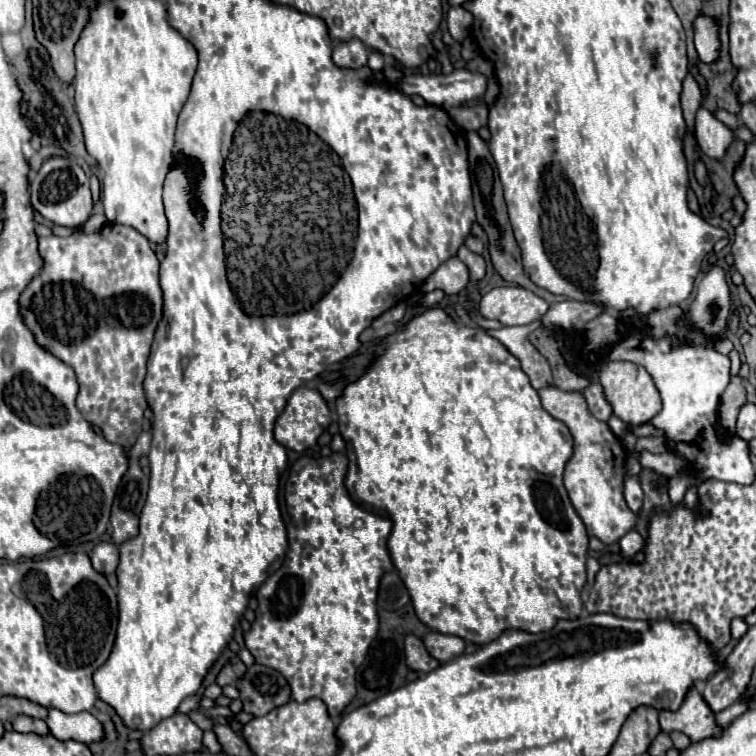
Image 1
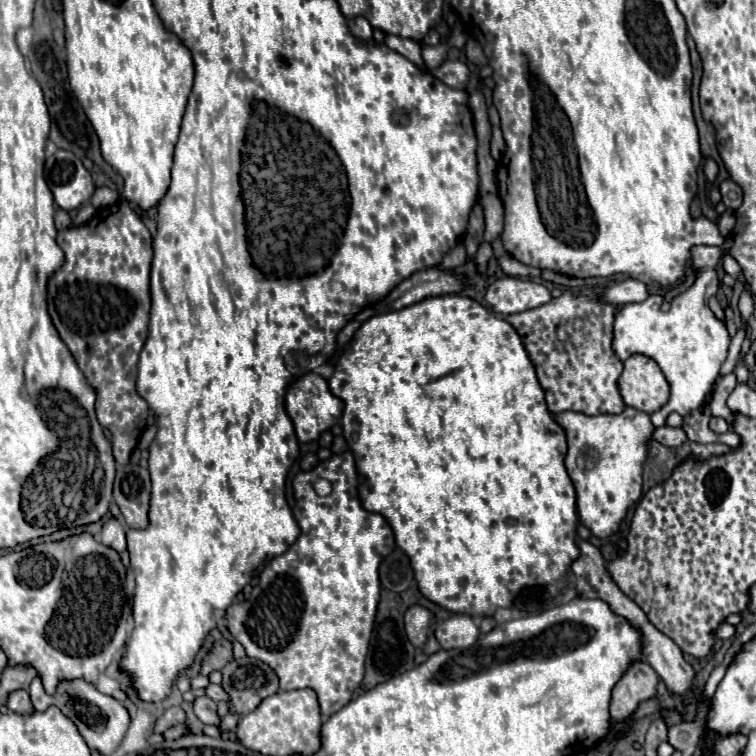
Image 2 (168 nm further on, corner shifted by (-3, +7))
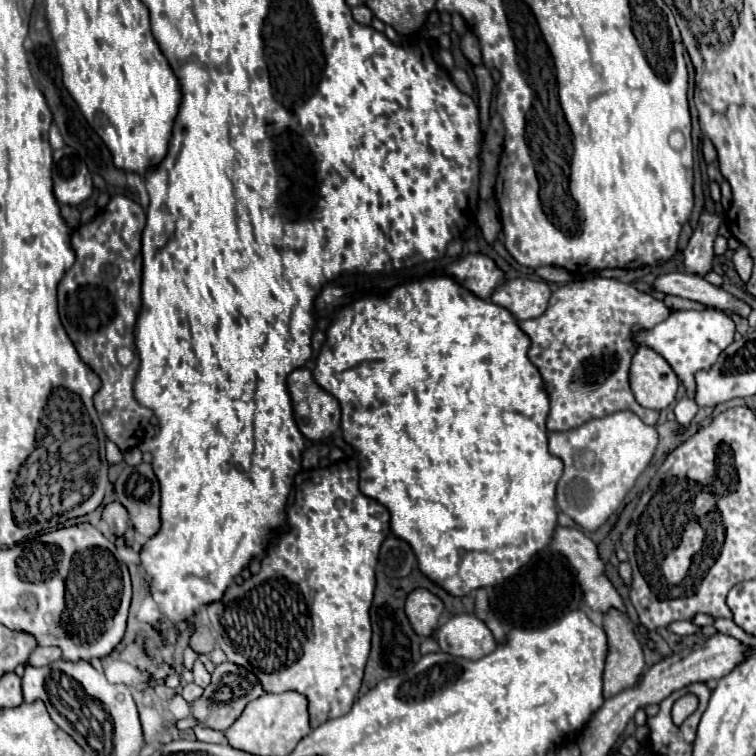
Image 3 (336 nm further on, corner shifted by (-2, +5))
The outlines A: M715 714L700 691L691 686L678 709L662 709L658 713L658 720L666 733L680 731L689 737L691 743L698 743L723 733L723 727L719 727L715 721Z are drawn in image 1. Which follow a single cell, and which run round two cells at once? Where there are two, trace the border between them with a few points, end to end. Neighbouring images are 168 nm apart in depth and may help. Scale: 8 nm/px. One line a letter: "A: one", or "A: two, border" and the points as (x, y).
A: one

